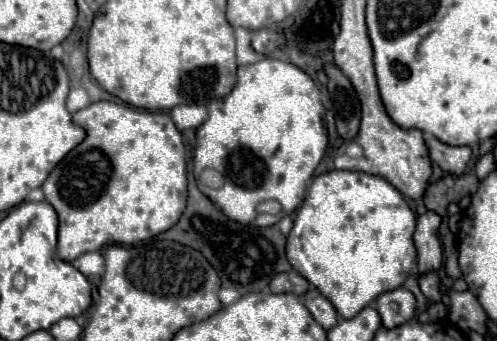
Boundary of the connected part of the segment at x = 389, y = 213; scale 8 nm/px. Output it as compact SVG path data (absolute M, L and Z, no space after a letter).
M327 171L313 179L287 237L287 259L345 319L407 279L415 259L415 213L383 177L357 171Z

